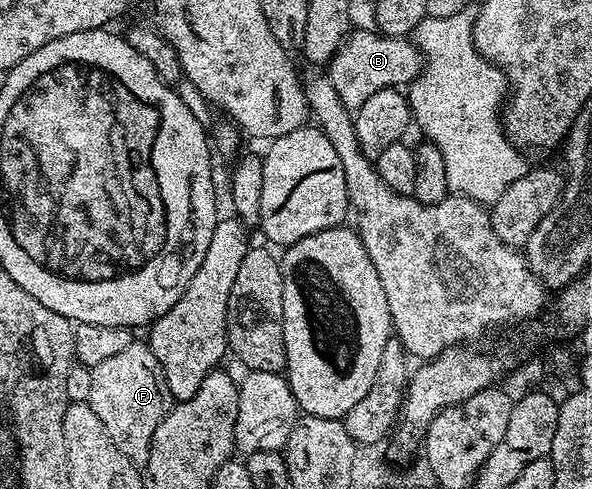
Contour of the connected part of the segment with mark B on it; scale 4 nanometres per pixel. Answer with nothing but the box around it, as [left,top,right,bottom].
[327,30,423,110]

